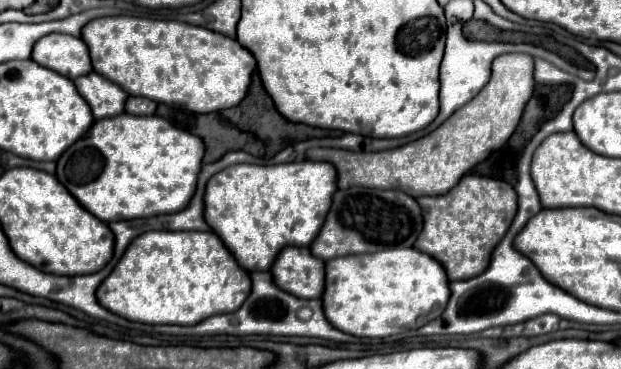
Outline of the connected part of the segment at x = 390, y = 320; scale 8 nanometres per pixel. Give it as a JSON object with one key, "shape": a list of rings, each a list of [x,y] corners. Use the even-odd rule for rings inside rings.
{"shape":[[[411,249],[337,257],[325,263],[325,315],[337,329],[357,337],[389,337],[437,319],[449,301],[449,277],[431,255]]]}

